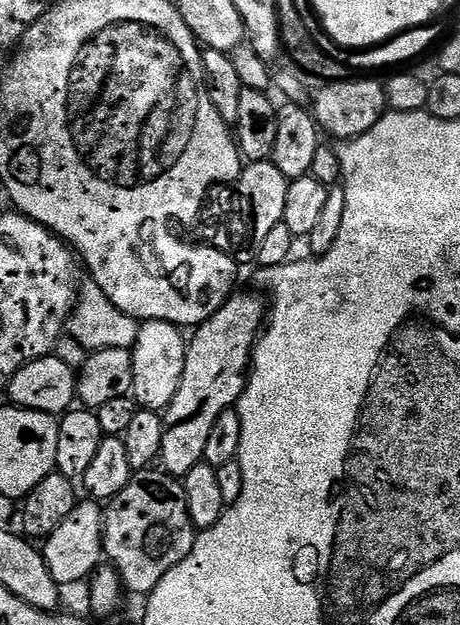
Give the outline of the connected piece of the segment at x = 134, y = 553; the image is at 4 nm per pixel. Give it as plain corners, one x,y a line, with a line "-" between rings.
160,469
138,471
107,507
103,512
103,554
129,592
147,597
196,544
198,527
188,512
183,482

